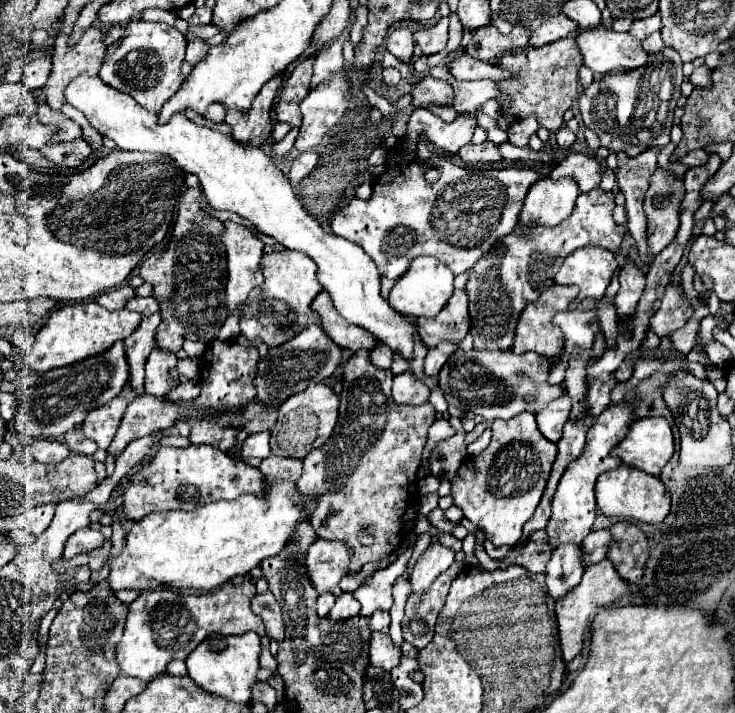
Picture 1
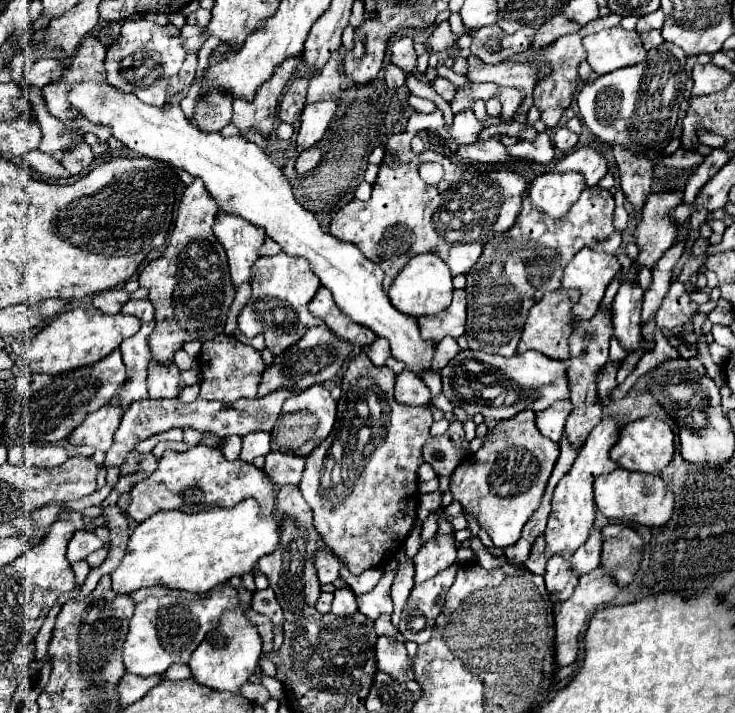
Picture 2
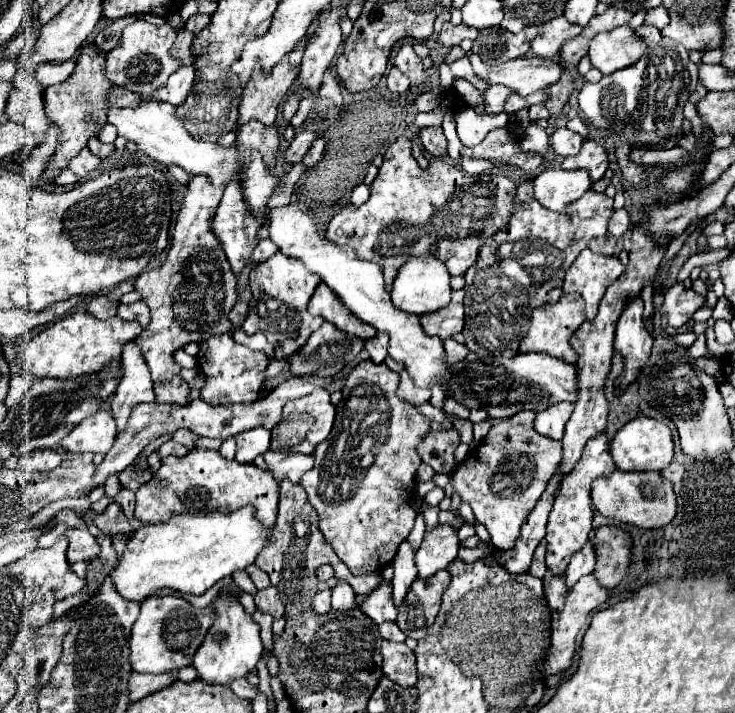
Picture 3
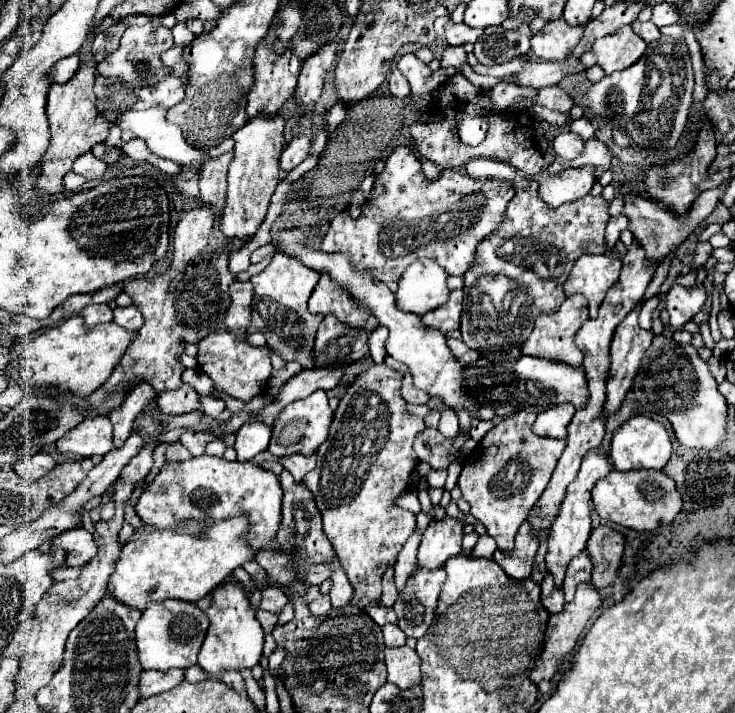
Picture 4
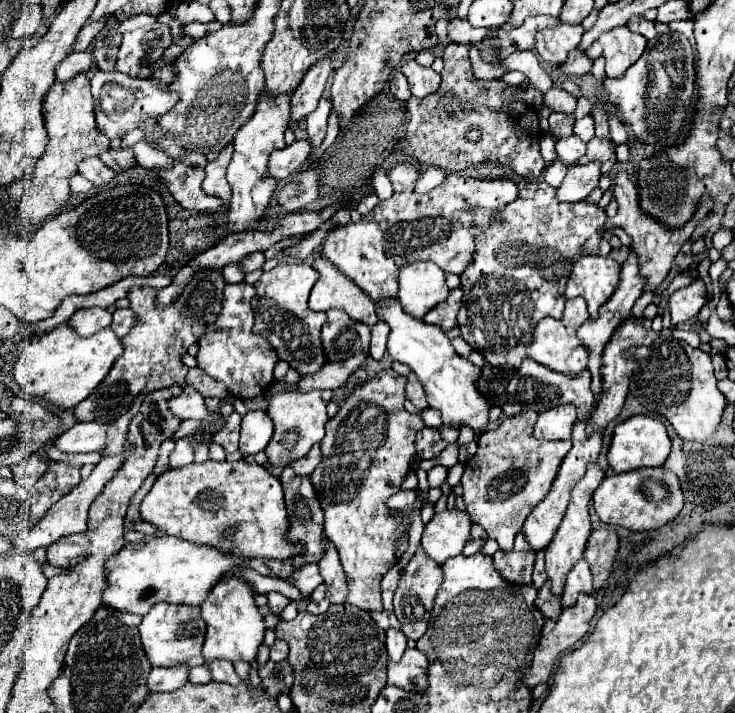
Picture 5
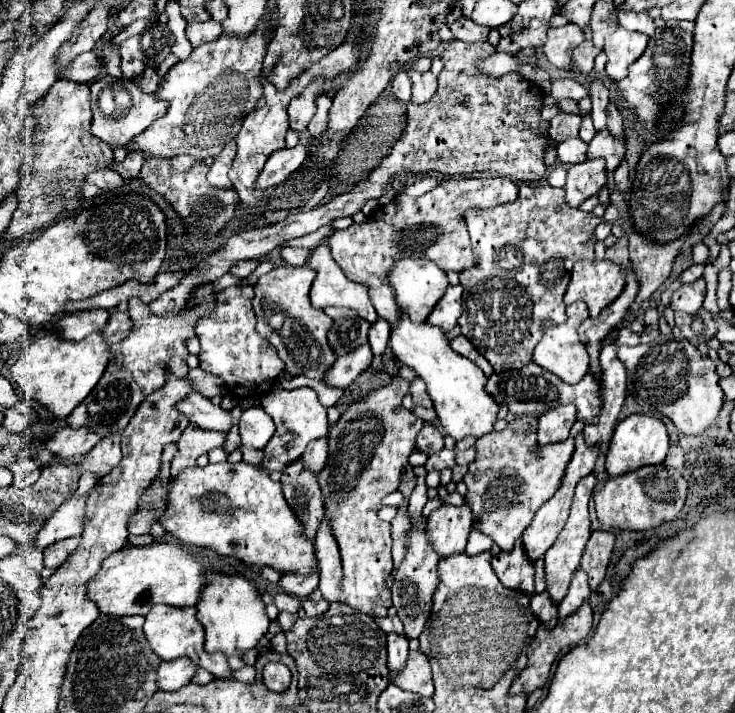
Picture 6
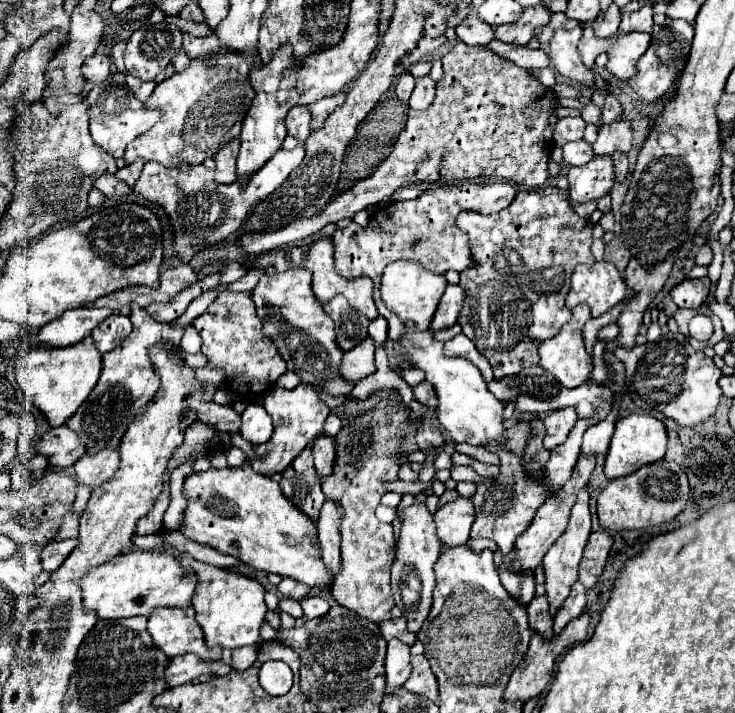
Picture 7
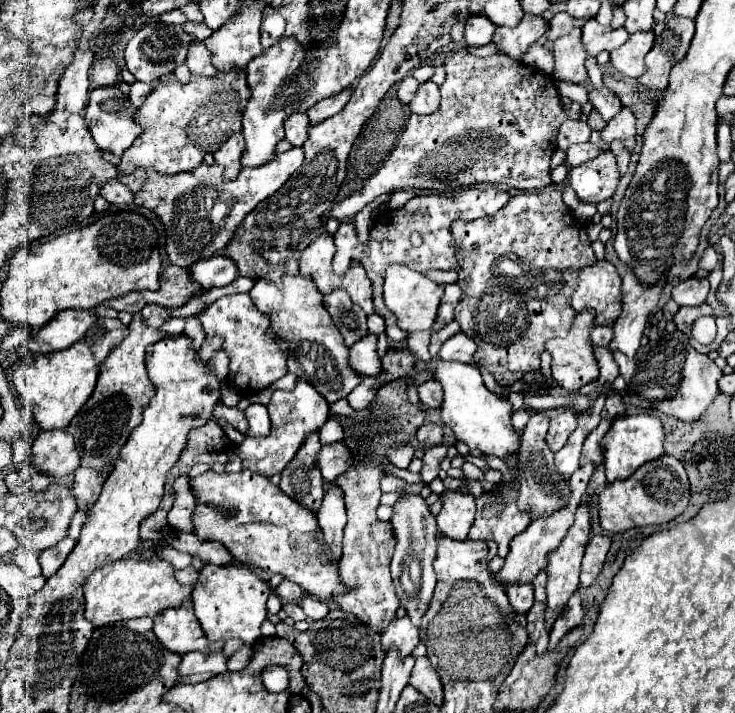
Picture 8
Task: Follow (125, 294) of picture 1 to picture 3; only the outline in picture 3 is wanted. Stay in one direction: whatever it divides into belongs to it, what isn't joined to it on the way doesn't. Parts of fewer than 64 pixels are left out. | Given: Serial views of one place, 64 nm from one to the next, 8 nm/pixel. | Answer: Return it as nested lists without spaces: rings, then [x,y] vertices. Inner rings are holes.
[[[100,294],[92,298],[86,310],[96,318],[110,318],[110,316],[116,316],[116,308],[118,308],[116,300],[112,300],[108,294]]]

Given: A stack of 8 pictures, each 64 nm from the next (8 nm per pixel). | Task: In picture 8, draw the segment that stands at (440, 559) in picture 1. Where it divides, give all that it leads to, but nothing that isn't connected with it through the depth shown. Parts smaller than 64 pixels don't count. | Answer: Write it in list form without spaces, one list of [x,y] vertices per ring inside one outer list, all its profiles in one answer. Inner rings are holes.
[[[444,492],[444,504],[436,516],[438,532],[452,540],[468,540],[468,530],[474,522],[474,496],[460,492]]]

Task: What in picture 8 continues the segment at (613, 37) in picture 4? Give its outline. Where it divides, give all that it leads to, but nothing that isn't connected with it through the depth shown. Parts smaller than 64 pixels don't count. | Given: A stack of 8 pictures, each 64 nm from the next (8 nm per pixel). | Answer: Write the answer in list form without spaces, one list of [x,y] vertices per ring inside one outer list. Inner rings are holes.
[[[634,32],[620,48],[610,52],[610,64],[622,76],[638,78],[646,70],[644,56],[650,52],[652,44],[654,44],[652,32]]]

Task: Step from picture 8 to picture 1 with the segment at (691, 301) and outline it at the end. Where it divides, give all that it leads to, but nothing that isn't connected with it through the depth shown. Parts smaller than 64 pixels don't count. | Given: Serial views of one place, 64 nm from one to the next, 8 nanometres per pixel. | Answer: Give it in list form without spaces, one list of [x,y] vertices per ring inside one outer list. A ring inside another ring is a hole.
[[[668,284],[658,312],[654,312],[654,316],[650,318],[648,330],[652,330],[658,338],[670,338],[672,332],[680,330],[690,316],[692,308],[688,306],[688,302],[674,286]]]

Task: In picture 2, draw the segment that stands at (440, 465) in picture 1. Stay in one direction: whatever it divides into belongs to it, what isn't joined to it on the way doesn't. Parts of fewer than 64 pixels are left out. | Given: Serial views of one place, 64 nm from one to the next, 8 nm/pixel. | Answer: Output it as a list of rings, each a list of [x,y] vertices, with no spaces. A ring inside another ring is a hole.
[[[454,420],[450,422],[450,428],[444,436],[440,438],[430,438],[424,446],[424,460],[434,468],[436,476],[452,476],[454,468],[460,464],[464,458],[464,452],[460,448],[464,440],[464,430],[462,422]]]

